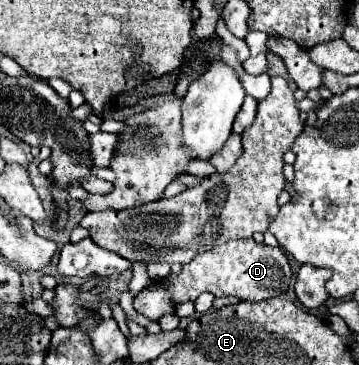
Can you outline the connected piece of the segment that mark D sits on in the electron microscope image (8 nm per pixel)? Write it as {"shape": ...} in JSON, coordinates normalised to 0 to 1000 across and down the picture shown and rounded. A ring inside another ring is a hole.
{"shape":[[[705,652],[643,658],[632,668],[599,674],[582,690],[549,696],[526,723],[510,729],[499,756],[476,751],[460,767],[432,773],[387,811],[376,811],[376,849],[421,877],[443,877],[454,860],[482,860],[487,838],[521,822],[549,822],[554,805],[588,800],[604,816],[655,811],[666,822],[744,822],[766,816],[805,789],[811,729],[783,679],[755,679],[744,668],[716,668]]]}

